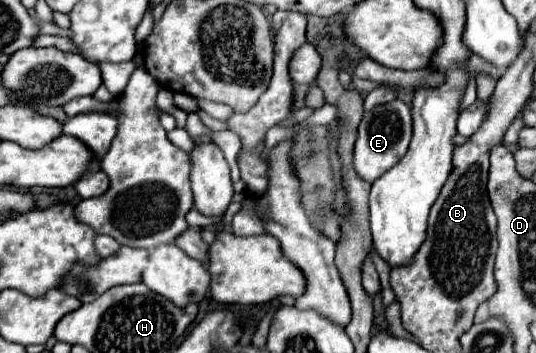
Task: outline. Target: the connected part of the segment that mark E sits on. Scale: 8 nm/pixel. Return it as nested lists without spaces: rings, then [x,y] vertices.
[[[392,100],[364,112],[362,122],[358,126],[358,140],[354,148],[354,168],[360,174],[360,178],[374,182],[384,172],[388,172],[406,154],[410,138],[412,138],[412,116],[410,108],[402,100]]]

